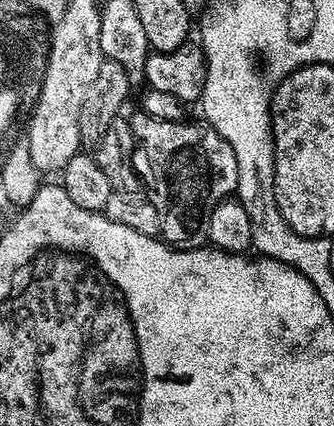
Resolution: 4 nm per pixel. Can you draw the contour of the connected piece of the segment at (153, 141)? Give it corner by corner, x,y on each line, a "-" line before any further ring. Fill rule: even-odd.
144,113
129,119
140,154
142,151
149,162
153,180
150,183
148,180
147,195
161,218
160,238
168,246
183,251
206,246
211,209
230,198
237,189
237,166
231,145
208,123
189,122
159,121

